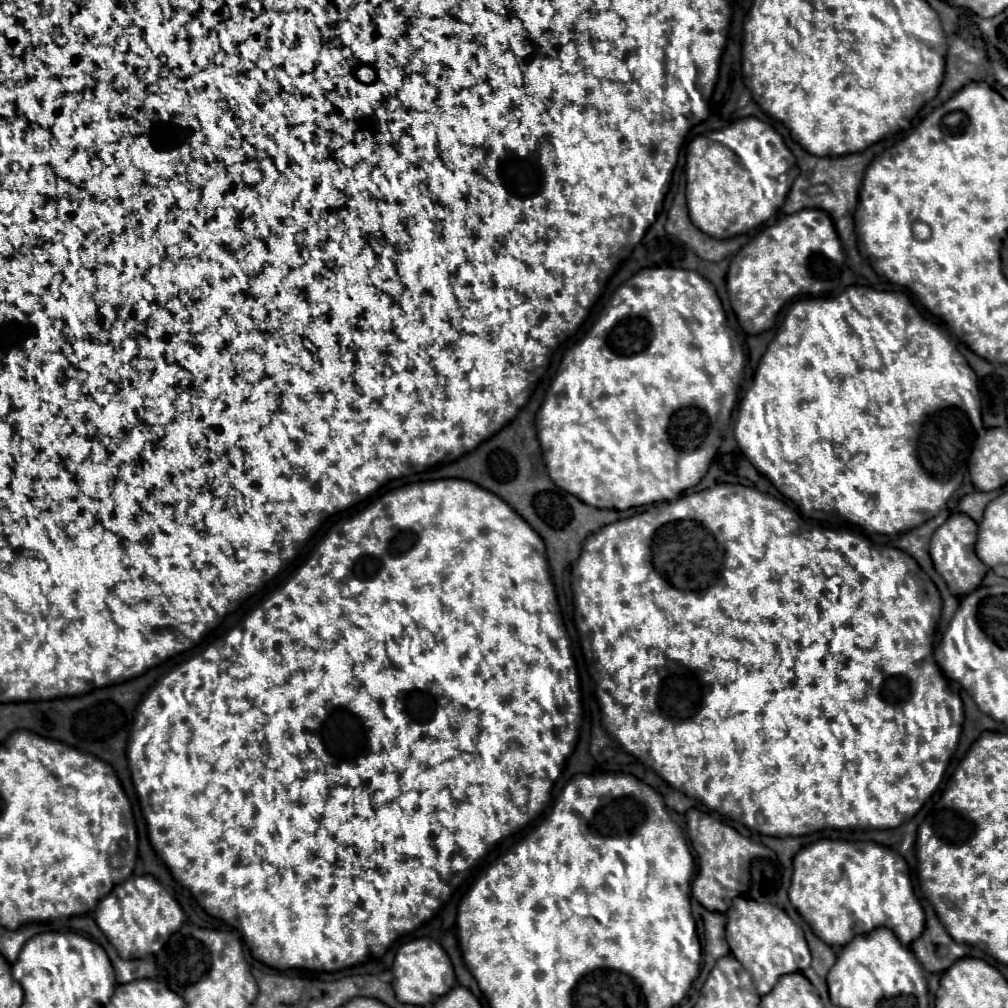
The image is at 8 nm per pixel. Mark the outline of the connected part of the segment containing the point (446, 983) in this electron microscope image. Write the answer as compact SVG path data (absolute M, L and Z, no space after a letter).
M430 937L413 939L410 943L404 943L396 953L396 959L392 965L392 975L394 975L392 987L396 991L396 999L402 1003L412 1003L412 1005L434 1003L438 997L446 995L456 985L450 957Z

